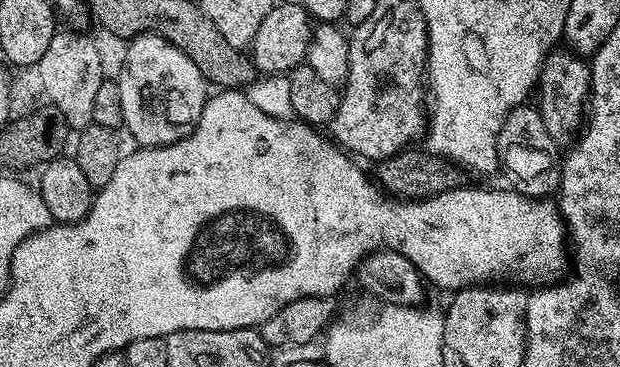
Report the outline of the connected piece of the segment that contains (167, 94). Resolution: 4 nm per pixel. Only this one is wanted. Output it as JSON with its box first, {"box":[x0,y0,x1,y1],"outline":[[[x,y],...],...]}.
{"box":[117,35,209,147],"outline":[[[137,35],[126,47],[127,56],[117,74],[125,131],[136,139],[139,147],[160,147],[181,141],[197,125],[209,98],[209,84],[201,69],[177,45],[160,35]]]}

